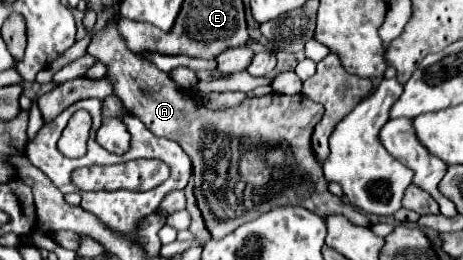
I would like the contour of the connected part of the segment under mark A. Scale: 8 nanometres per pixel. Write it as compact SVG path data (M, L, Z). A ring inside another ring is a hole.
M111 23L105 31L93 35L87 53L97 57L101 63L109 67L107 79L117 79L117 97L123 101L123 105L129 111L133 111L153 135L169 137L177 141L193 159L195 197L213 239L221 239L231 231L235 231L237 227L241 227L243 223L249 223L259 215L271 211L273 207L285 207L285 205L305 207L323 219L329 215L345 215L353 225L371 227L365 213L357 211L349 203L343 203L339 197L329 193L327 181L323 179L323 169L309 147L313 127L323 117L323 107L319 103L307 99L305 95L287 97L287 95L269 93L263 97L251 97L251 99L247 97L243 103L235 107L215 109L215 111L207 109L203 103L193 99L193 95L187 89L181 89L175 81L171 81L167 73L159 71L143 57L129 51L125 47L125 41L117 33L115 23Z

